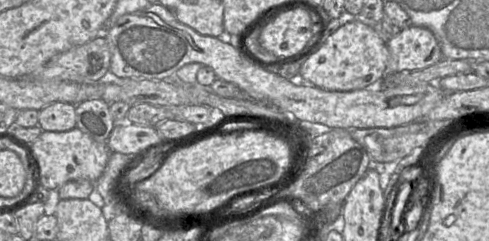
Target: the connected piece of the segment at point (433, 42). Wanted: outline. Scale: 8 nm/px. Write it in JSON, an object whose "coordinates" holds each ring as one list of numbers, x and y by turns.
{"coordinates":[[412,25,402,29,386,45,387,74,424,69,443,59,437,39,424,27]]}

